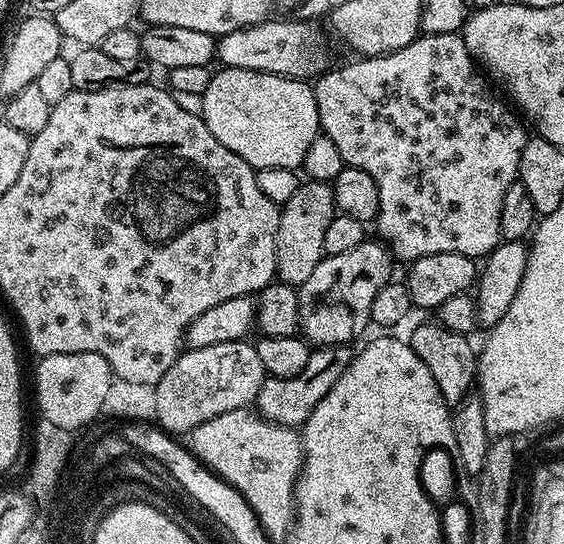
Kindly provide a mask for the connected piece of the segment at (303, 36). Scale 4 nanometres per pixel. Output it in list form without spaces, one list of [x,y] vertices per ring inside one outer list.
[[[266,20],[227,32],[217,38],[216,61],[222,67],[243,68],[264,74],[282,74],[284,78],[312,79],[326,69],[329,54],[325,51],[325,38],[309,20],[273,22]]]

